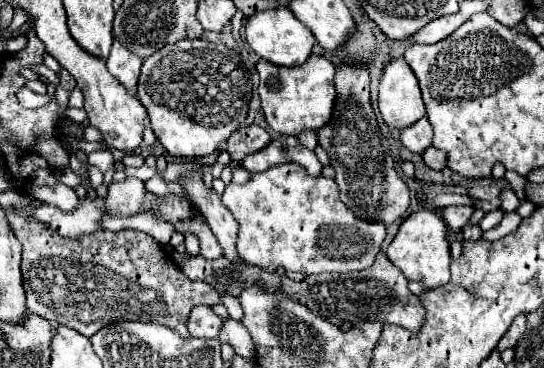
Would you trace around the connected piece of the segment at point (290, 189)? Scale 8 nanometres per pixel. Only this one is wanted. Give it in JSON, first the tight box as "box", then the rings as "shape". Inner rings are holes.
{"box":[222,162,386,276],"shape":[[[296,162],[278,164],[278,166],[272,166],[272,168],[264,170],[264,172],[258,172],[258,174],[254,174],[246,184],[242,184],[242,186],[236,186],[236,184],[230,182],[230,184],[226,186],[224,194],[222,194],[222,202],[224,202],[224,206],[234,214],[234,218],[238,220],[238,226],[240,226],[240,230],[238,230],[238,242],[236,242],[236,252],[238,252],[238,256],[240,256],[242,260],[254,264],[254,266],[260,266],[260,268],[268,270],[268,272],[276,272],[278,266],[282,266],[284,270],[302,272],[302,274],[306,274],[306,276],[308,276],[308,274],[324,274],[324,272],[330,272],[330,274],[332,274],[332,272],[360,272],[360,270],[372,266],[372,262],[374,262],[376,254],[380,252],[380,246],[382,246],[382,242],[384,242],[384,238],[386,238],[386,228],[380,226],[380,222],[370,224],[370,222],[358,220],[358,218],[340,202],[340,198],[338,198],[338,186],[336,186],[336,182],[334,182],[332,178],[326,178],[326,176],[310,176],[310,174],[306,172],[306,168],[300,166],[300,164],[296,164]]]}

